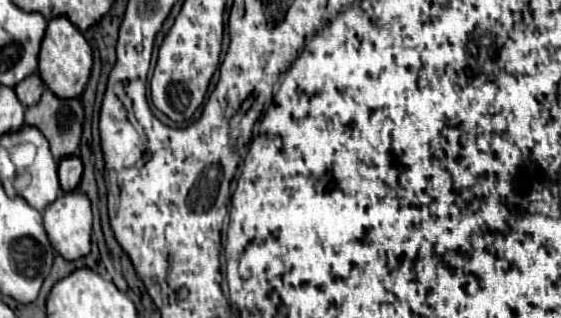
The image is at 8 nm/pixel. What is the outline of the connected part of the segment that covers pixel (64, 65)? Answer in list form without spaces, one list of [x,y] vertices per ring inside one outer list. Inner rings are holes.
[[[61,16],[49,22],[39,52],[39,76],[53,94],[61,98],[79,98],[91,74],[91,58],[91,46],[67,18]]]

